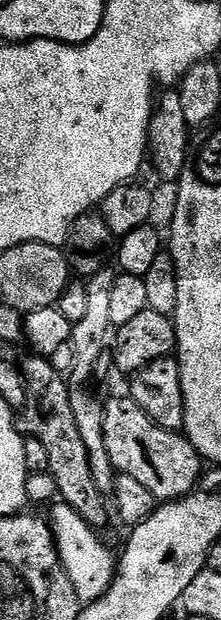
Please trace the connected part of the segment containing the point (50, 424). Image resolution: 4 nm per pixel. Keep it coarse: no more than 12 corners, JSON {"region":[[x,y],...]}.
{"region":[[46,356],[21,363],[29,437],[48,452],[58,498],[83,523],[106,522],[103,491]]}

